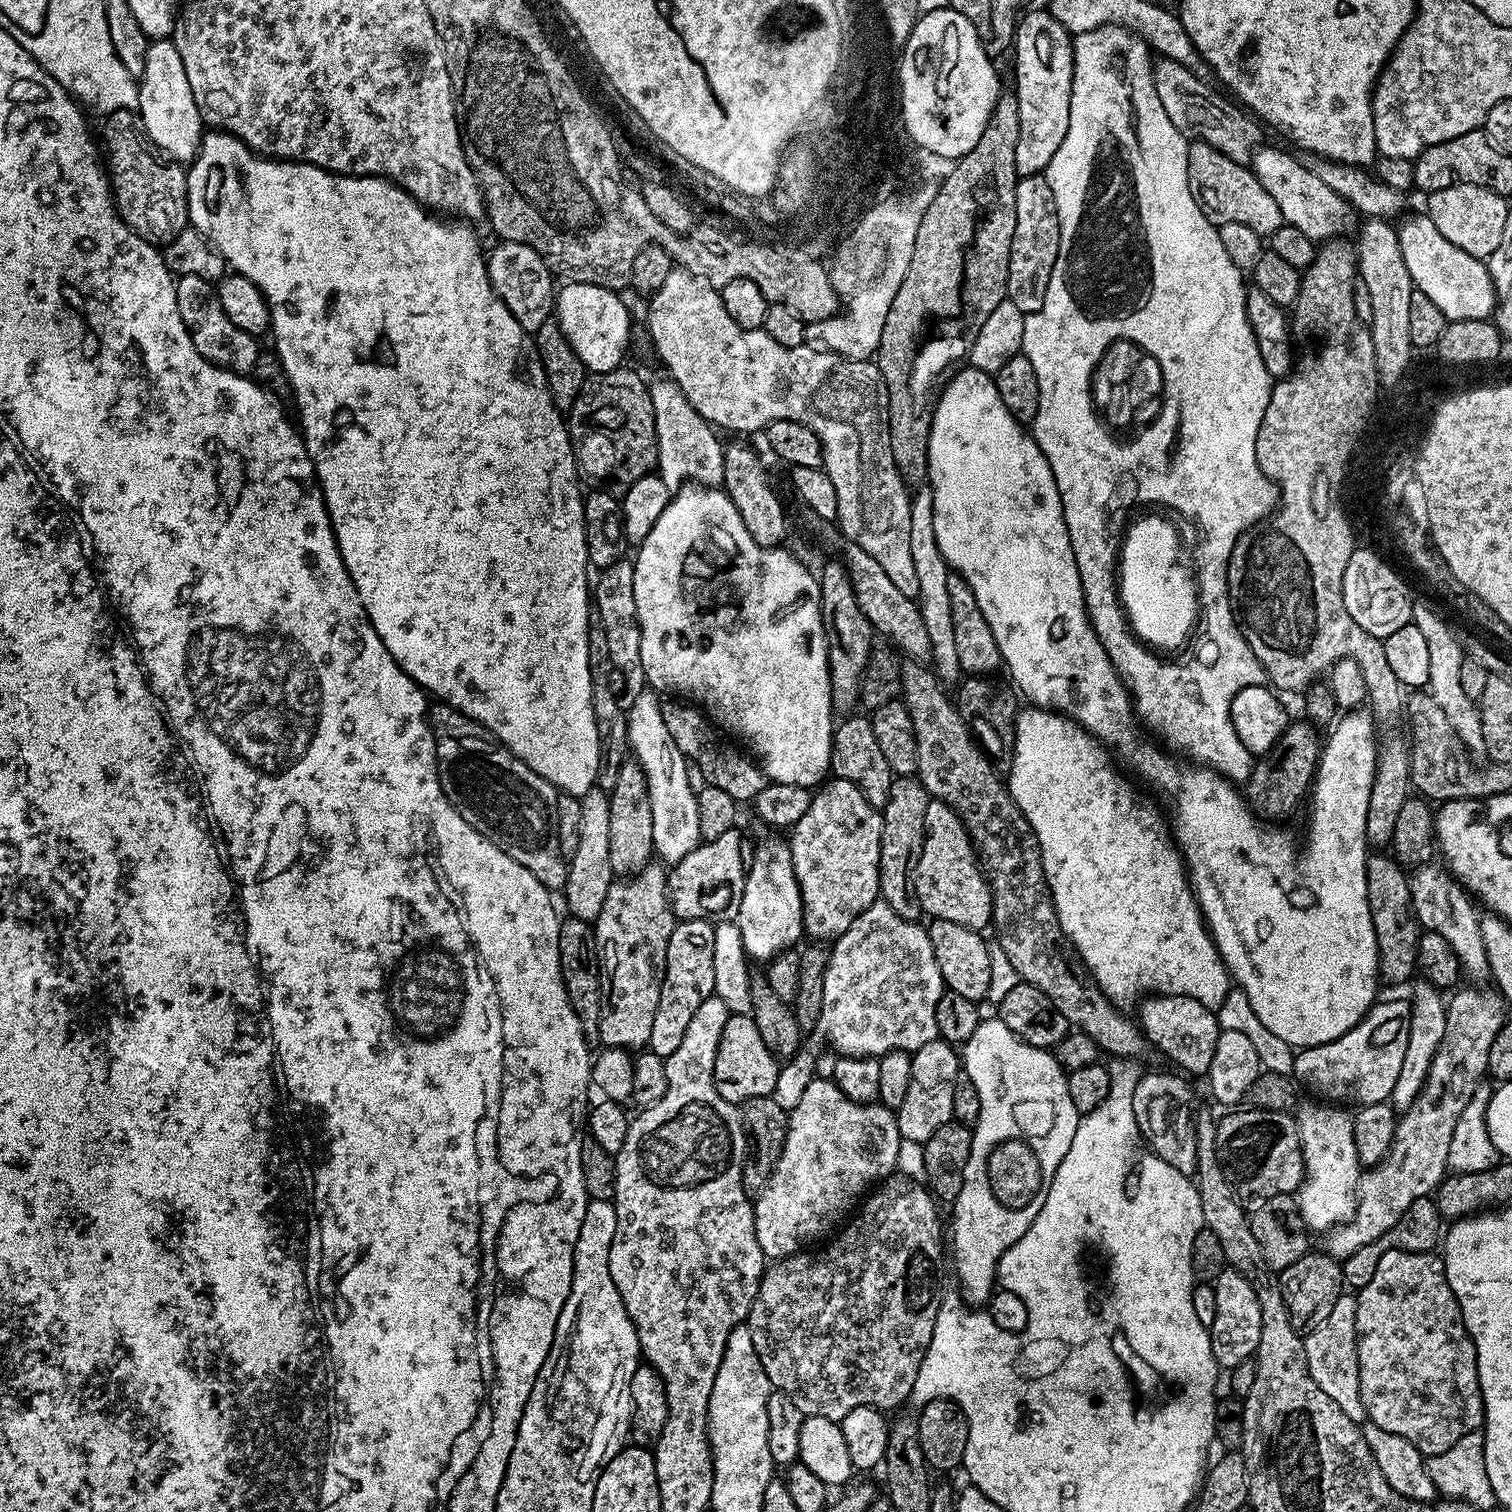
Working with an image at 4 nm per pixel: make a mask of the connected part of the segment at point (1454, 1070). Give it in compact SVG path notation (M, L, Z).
M1472 986L1451 993L1447 1001L1446 1034L1430 1062L1426 1082L1413 1104L1396 1121L1392 1145L1379 1164L1369 1167L1361 1175L1356 1213L1347 1224L1338 1224L1323 1237L1323 1251L1343 1261L1350 1254L1362 1250L1370 1242L1382 1238L1418 1198L1432 1196L1449 1171L1448 1155L1454 1126L1466 1110L1466 1102L1481 1087L1488 1070L1490 1046L1498 1030L1505 1024L1506 1001L1499 991L1488 986Z

